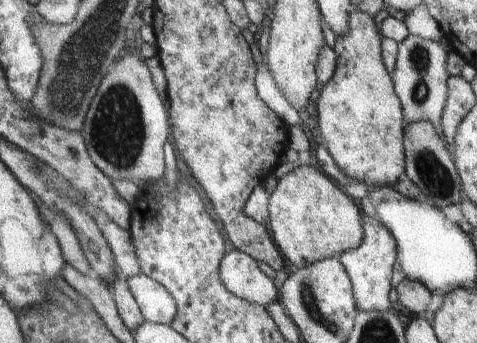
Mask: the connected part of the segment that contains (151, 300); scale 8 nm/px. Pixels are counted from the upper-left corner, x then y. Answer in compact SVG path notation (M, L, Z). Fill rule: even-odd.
M141 272L137 276L125 278L125 280L127 280L127 288L133 294L145 322L171 326L171 322L177 314L177 304L173 300L173 296L169 296L169 292L159 282L155 282L153 278L149 278Z

